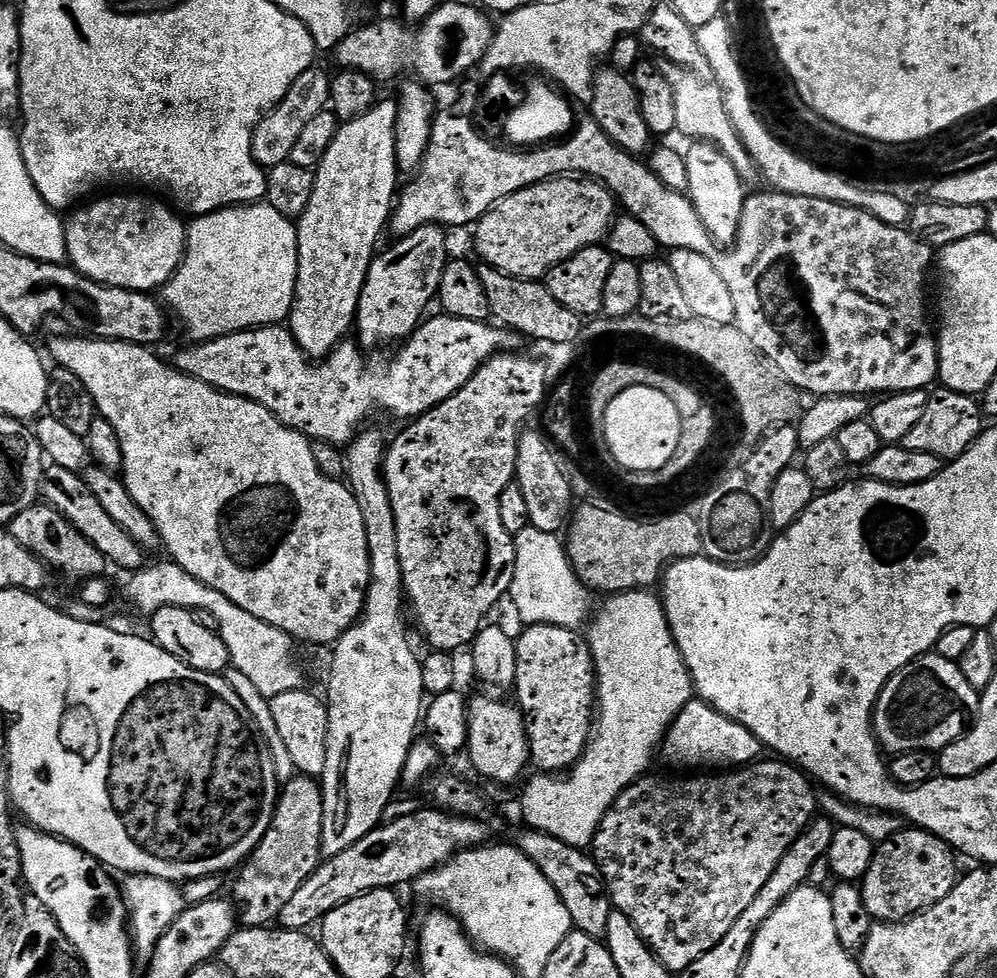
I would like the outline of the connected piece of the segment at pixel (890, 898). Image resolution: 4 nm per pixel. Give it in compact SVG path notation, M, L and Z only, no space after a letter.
M915 826L895 832L888 840L879 841L872 853L870 870L866 870L860 884L860 893L870 910L873 921L899 924L909 916L942 902L950 890L954 890L958 879L956 872L957 853L952 845Z

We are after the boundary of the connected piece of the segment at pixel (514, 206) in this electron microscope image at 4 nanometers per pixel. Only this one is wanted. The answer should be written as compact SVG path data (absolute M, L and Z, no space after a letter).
M575 175L558 176L554 180L543 180L534 186L526 186L502 198L481 220L476 221L476 252L483 263L508 276L543 281L551 268L566 262L566 258L578 254L578 250L597 247L611 232L617 216L618 201L605 184Z

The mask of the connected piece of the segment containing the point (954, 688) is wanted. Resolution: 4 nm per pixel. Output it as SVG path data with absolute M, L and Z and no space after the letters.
M935 654L920 656L886 682L872 711L876 743L888 754L910 750L939 753L972 727L980 713L980 697L978 689L966 682L957 661Z

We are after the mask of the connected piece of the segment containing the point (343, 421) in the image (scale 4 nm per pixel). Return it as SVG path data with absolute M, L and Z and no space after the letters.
M447 314L439 315L433 320L425 319L420 327L393 351L397 352L389 360L380 360L377 364L364 357L367 356L365 349L356 342L342 342L319 363L313 362L292 337L291 328L269 324L266 328L247 328L244 332L231 332L213 340L189 343L189 348L184 348L177 354L174 366L190 378L198 378L218 390L250 398L266 406L266 410L270 410L270 414L277 416L287 428L298 430L313 442L321 440L337 446L347 446L361 431L360 423L367 418L368 412L377 408L380 412L389 412L390 415L404 420L400 422L411 422L434 406L446 402L446 398L458 394L458 390L462 390L462 386L466 386L466 382L474 378L476 371L490 357L502 352L516 352L522 343L520 333L495 323L454 318Z

